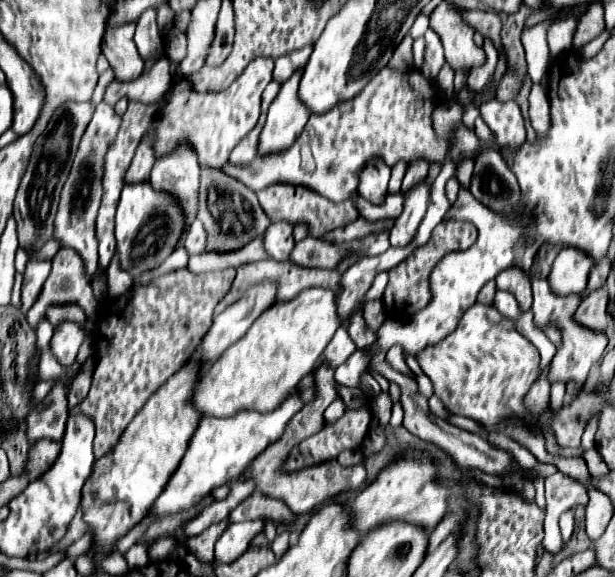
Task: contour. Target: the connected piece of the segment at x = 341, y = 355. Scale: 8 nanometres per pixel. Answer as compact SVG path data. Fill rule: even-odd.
M339 327L315 367L319 367L321 363L329 363L333 367L339 367L339 365L343 365L343 361L347 361L347 357L351 357L351 353L355 353L355 343L351 341L347 327Z

